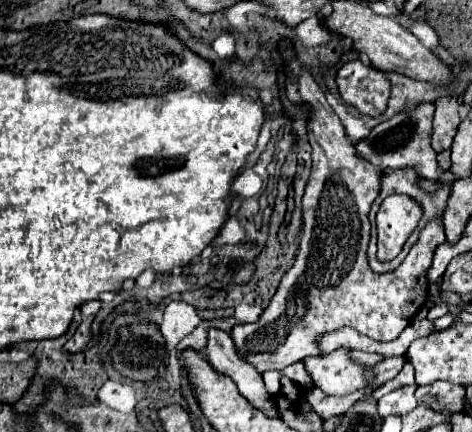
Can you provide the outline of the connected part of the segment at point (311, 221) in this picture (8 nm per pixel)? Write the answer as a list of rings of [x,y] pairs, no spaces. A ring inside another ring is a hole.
[[[281,38],[277,48],[285,60],[287,78],[295,76],[295,84],[285,84],[289,102],[311,108],[307,134],[313,148],[315,172],[303,196],[303,240],[293,268],[283,276],[259,320],[253,324],[237,324],[231,330],[239,356],[249,360],[261,374],[265,370],[281,370],[311,356],[311,340],[341,326],[353,326],[377,342],[395,340],[425,304],[429,288],[425,272],[431,264],[433,250],[445,240],[443,224],[429,222],[421,230],[417,244],[413,244],[411,254],[407,254],[395,272],[375,274],[369,268],[367,242],[371,226],[367,214],[379,194],[379,176],[383,170],[355,156],[355,148],[347,140],[345,128],[329,106],[325,92],[309,68],[297,60],[293,42]]]

